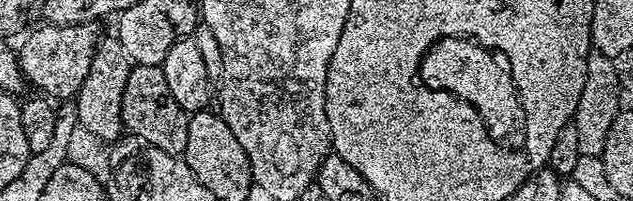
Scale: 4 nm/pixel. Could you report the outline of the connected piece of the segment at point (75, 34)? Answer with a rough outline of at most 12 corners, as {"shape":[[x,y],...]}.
{"shape":[[96,24],[42,25],[18,48],[36,92],[67,101],[85,85]]}

